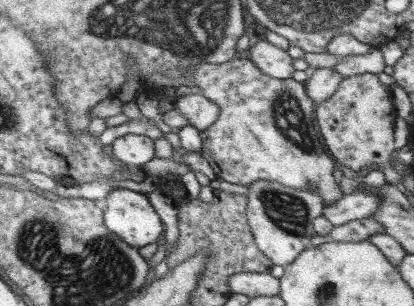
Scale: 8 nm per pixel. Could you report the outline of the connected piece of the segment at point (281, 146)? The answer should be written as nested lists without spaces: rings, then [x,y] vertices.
[[[235,58],[227,61],[223,64],[200,64],[197,66],[192,66],[190,72],[186,72],[185,75],[182,75],[191,79],[193,85],[201,89],[201,94],[209,97],[216,105],[220,106],[221,112],[219,118],[216,120],[214,125],[211,125],[206,130],[201,130],[203,137],[202,151],[201,153],[206,156],[210,162],[214,164],[215,172],[218,177],[228,181],[228,183],[236,183],[237,185],[252,186],[256,181],[276,181],[276,183],[282,183],[286,187],[292,187],[292,189],[300,189],[300,191],[316,191],[324,197],[324,205],[334,205],[336,201],[340,201],[344,197],[342,194],[342,189],[338,187],[338,177],[334,177],[334,159],[326,153],[324,149],[325,141],[322,141],[321,133],[318,133],[317,124],[317,103],[314,103],[314,100],[306,95],[306,88],[304,84],[306,82],[295,81],[294,79],[276,79],[275,77],[270,77],[268,74],[265,74],[252,60],[244,58]]]

